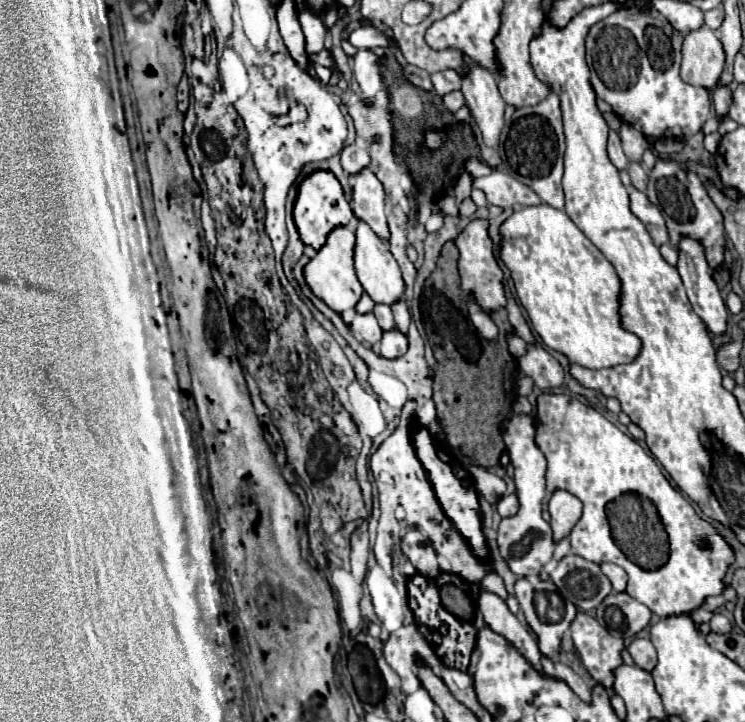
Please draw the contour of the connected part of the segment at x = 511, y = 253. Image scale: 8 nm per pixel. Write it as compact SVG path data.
M549 204L527 206L505 220L501 234L501 258L511 270L517 296L535 332L551 350L591 370L635 360L641 340L621 326L621 280L613 264L563 210Z

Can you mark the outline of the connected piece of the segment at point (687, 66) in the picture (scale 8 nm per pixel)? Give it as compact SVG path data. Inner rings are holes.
M703 26L685 36L681 78L687 84L711 90L723 72L723 64L725 50L711 28Z

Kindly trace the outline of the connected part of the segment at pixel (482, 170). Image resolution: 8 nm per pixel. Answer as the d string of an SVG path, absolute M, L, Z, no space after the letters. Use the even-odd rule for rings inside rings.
M467 158L465 160L465 170L471 176L487 176L487 174L491 174L491 168L485 162L481 162L479 158Z

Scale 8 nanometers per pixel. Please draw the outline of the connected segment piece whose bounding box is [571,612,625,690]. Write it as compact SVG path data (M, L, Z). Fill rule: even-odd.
M579 612L571 624L575 650L587 672L607 690L613 690L613 672L623 664L623 638L611 636L593 616Z

